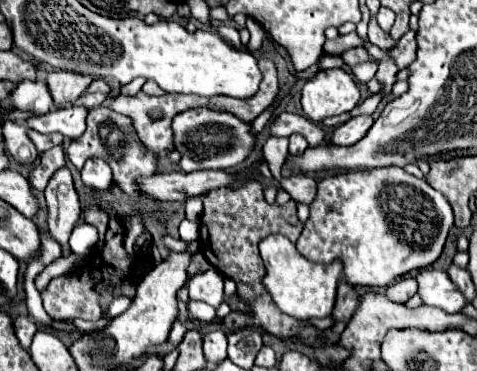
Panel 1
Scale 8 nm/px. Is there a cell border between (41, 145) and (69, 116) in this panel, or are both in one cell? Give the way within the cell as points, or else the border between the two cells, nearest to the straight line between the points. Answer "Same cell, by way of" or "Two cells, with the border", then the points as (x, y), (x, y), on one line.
Two cells, with the border (29, 128), (34, 129), (35, 132), (43, 134), (50, 134), (55, 132), (62, 134), (64, 136), (64, 143)

